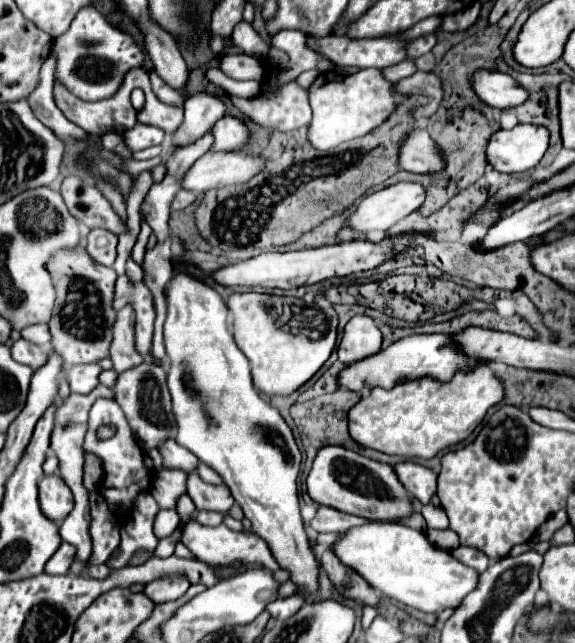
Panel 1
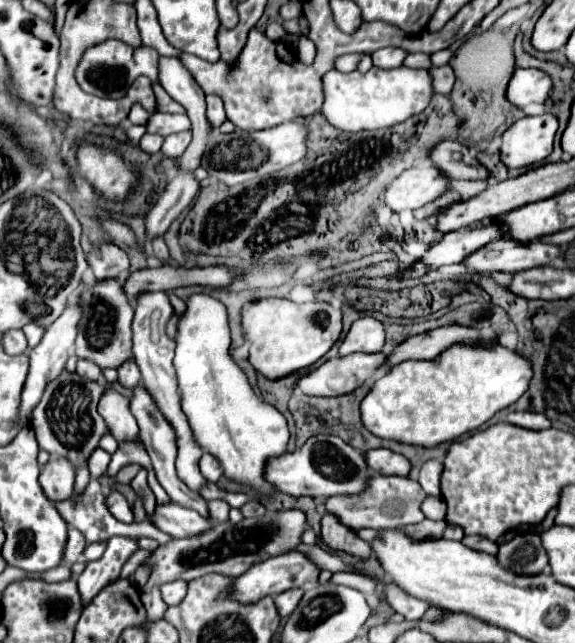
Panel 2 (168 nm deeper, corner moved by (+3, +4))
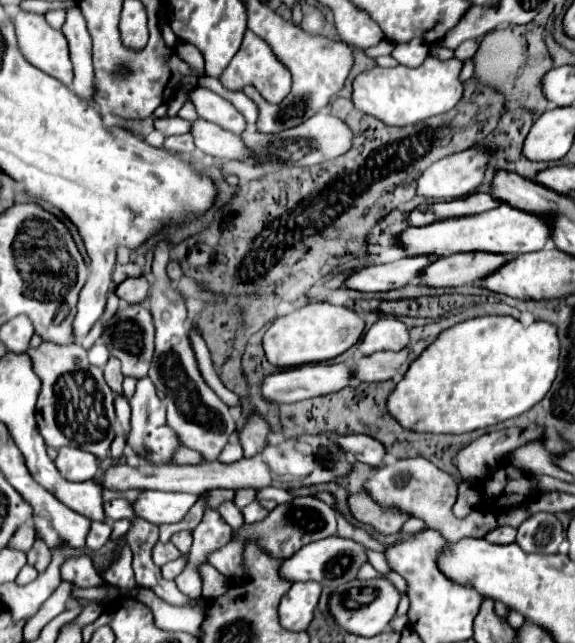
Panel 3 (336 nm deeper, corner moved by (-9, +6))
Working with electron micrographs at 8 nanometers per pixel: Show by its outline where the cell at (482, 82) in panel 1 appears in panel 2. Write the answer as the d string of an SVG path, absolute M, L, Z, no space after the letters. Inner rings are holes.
M518 68L508 84L508 100L516 106L526 104L544 104L548 100L548 94L552 90L552 78L548 72L538 68L522 70Z

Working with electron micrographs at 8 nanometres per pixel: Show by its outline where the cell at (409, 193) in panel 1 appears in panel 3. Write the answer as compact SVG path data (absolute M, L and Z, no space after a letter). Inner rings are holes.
M474 146L470 150L452 154L448 158L442 158L440 162L432 164L428 170L424 170L424 174L416 180L416 196L428 198L428 200L440 200L440 202L462 198L480 186L488 168L490 168L490 158L488 158L486 148Z

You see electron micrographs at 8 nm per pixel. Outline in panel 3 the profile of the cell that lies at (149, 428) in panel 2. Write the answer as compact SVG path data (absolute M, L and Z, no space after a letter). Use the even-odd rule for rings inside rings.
M224 502L224 504L220 504L216 510L220 512L220 516L222 516L234 530L238 530L238 528L244 524L242 512L240 512L232 502Z

